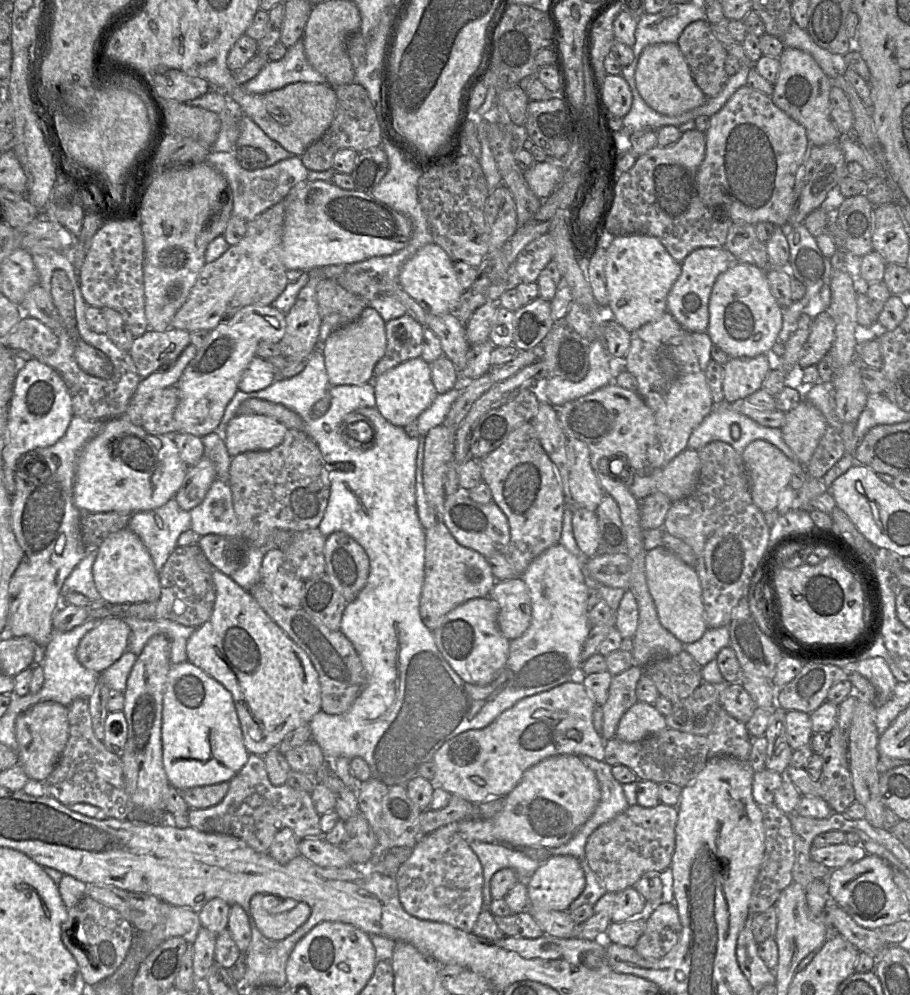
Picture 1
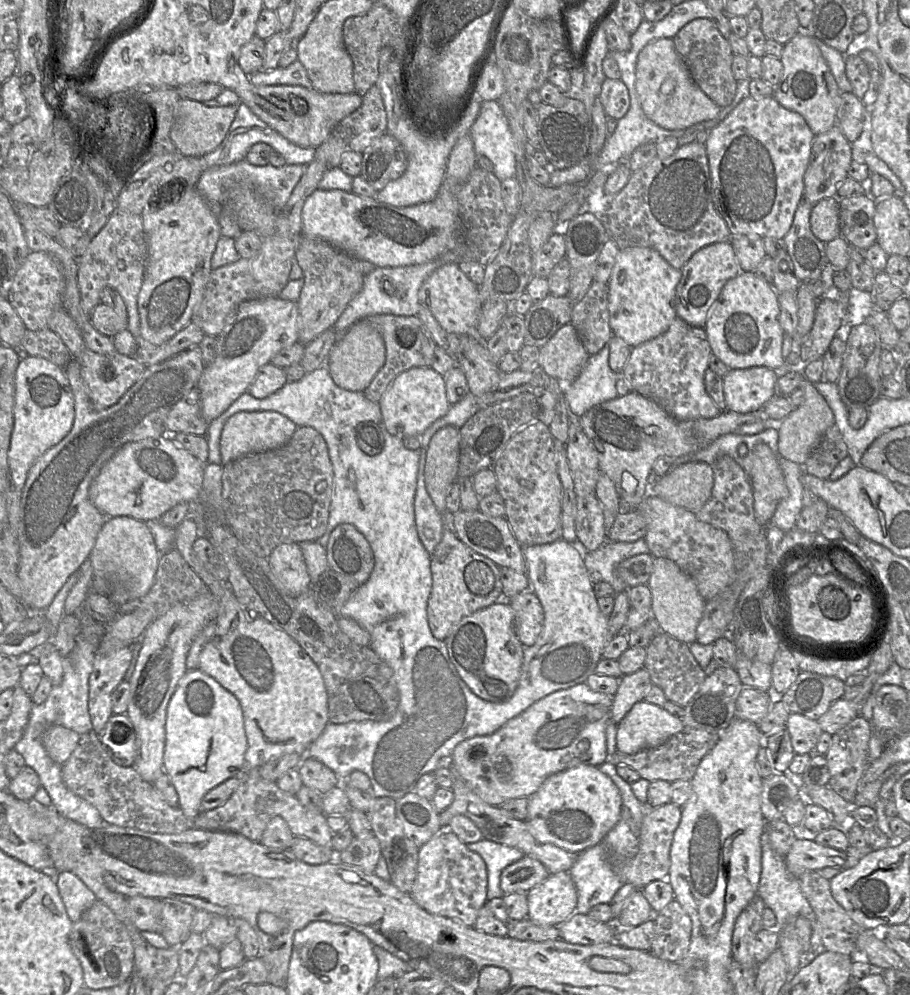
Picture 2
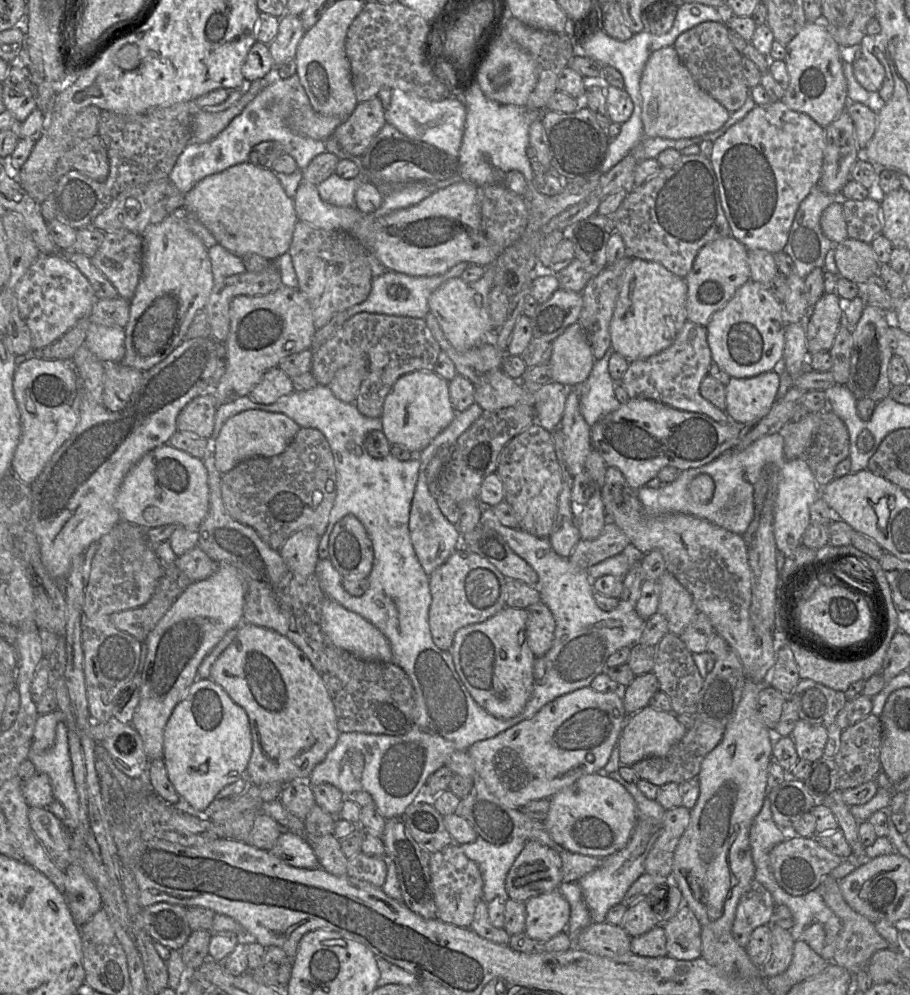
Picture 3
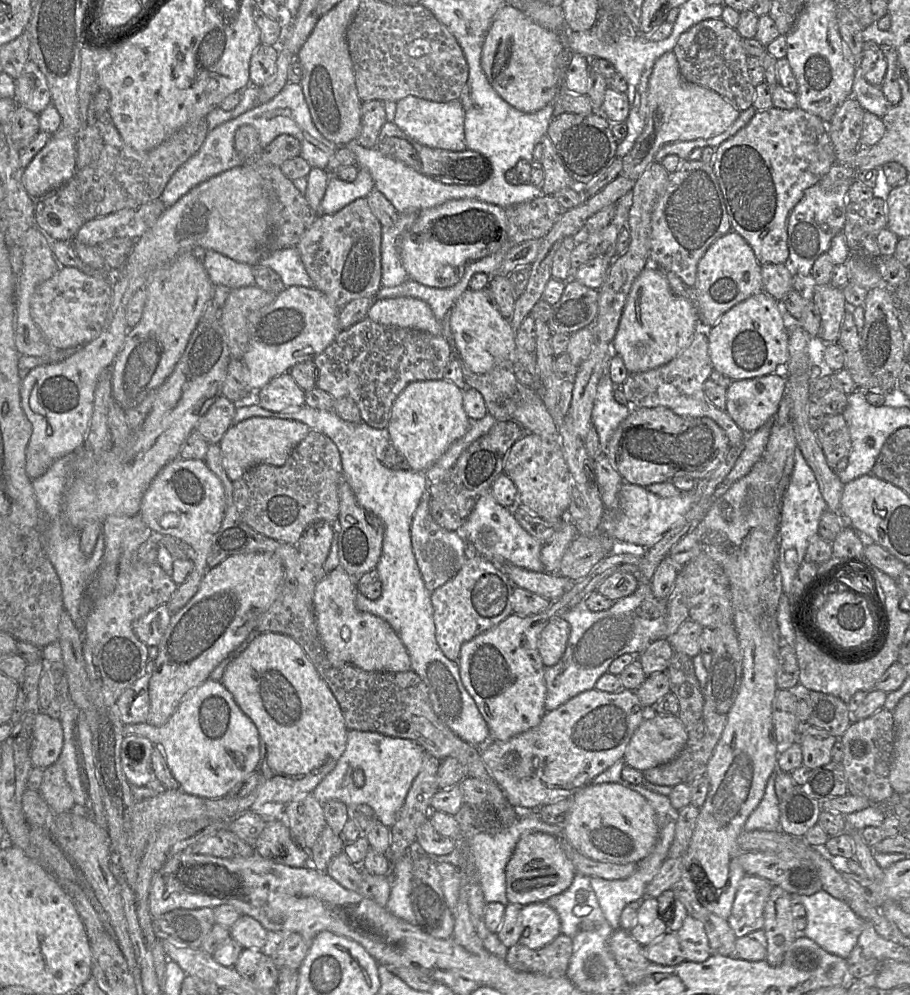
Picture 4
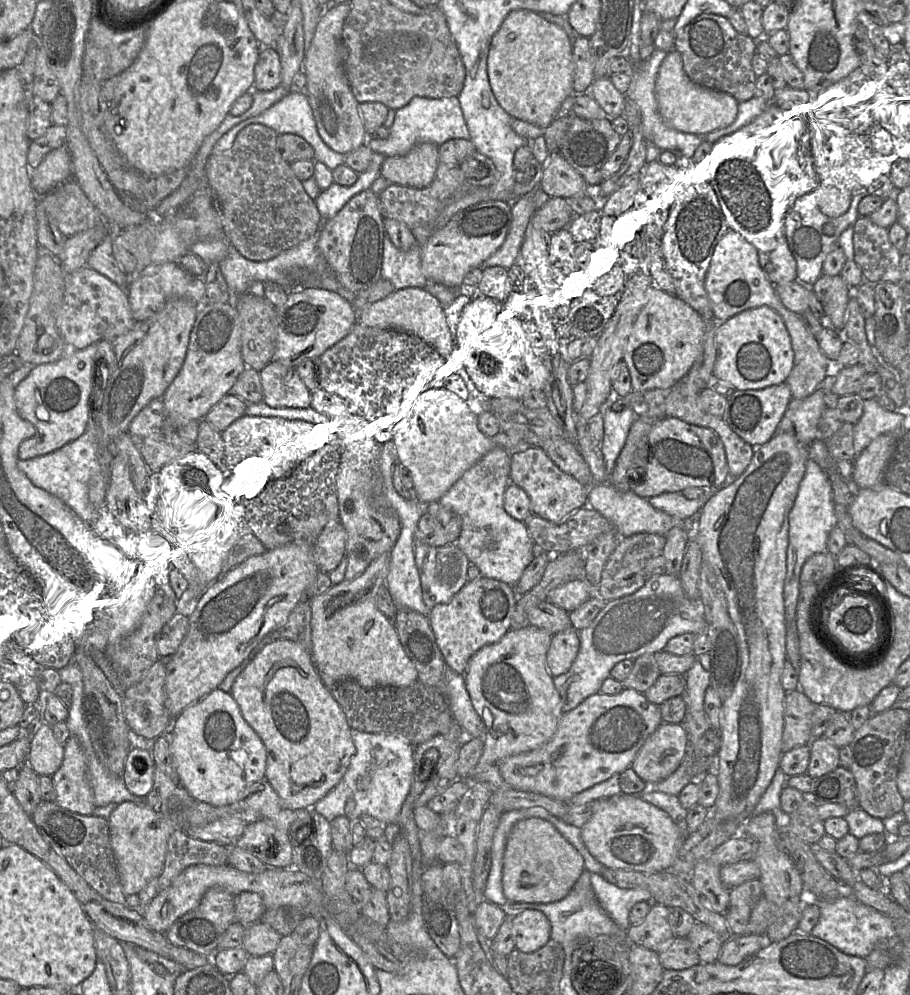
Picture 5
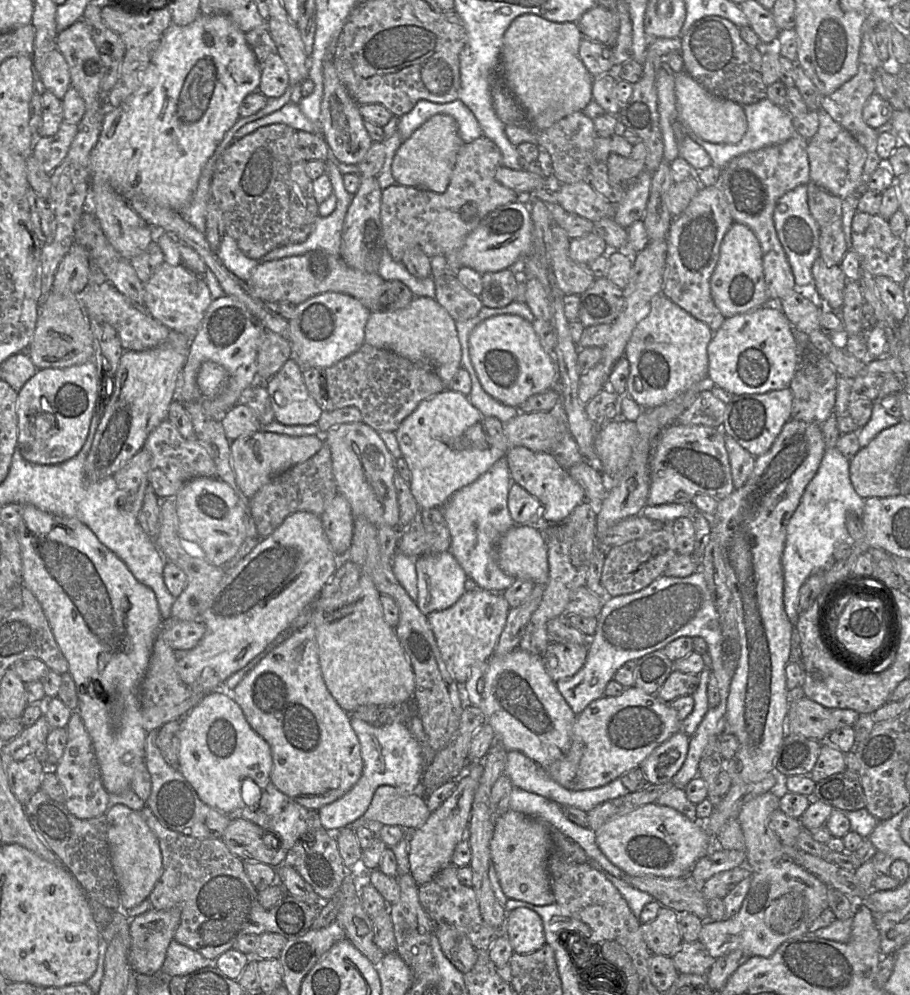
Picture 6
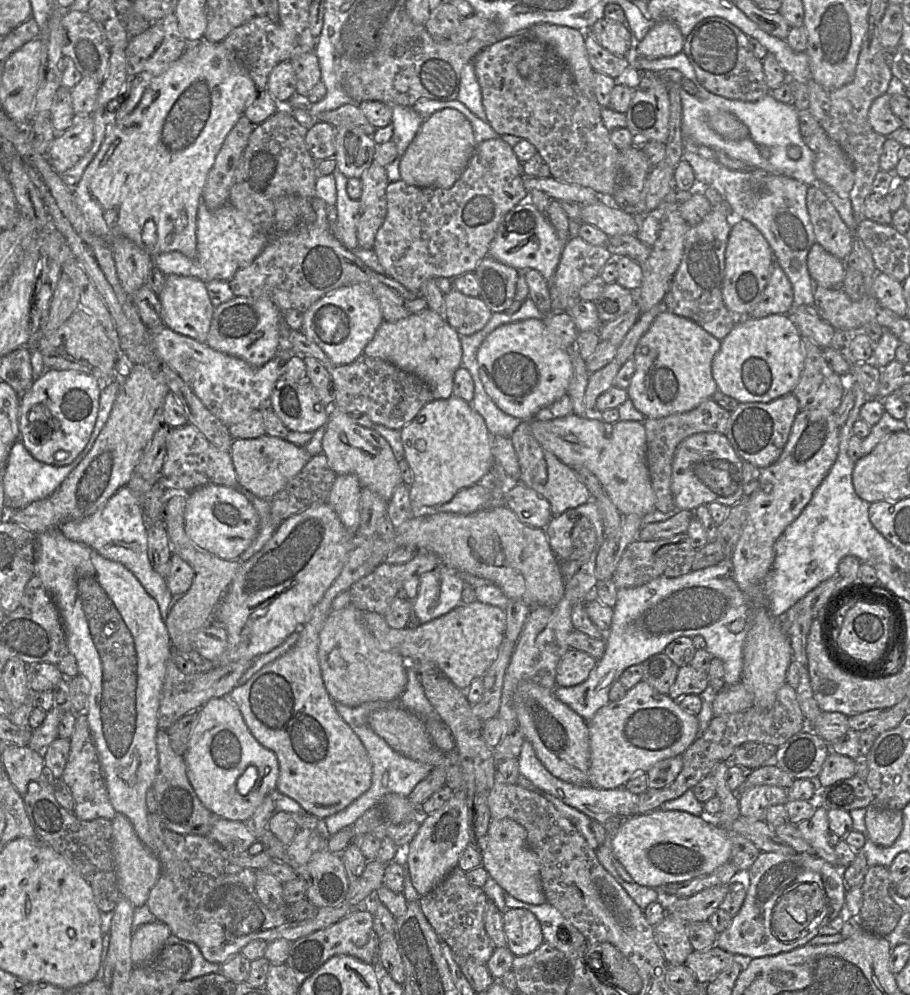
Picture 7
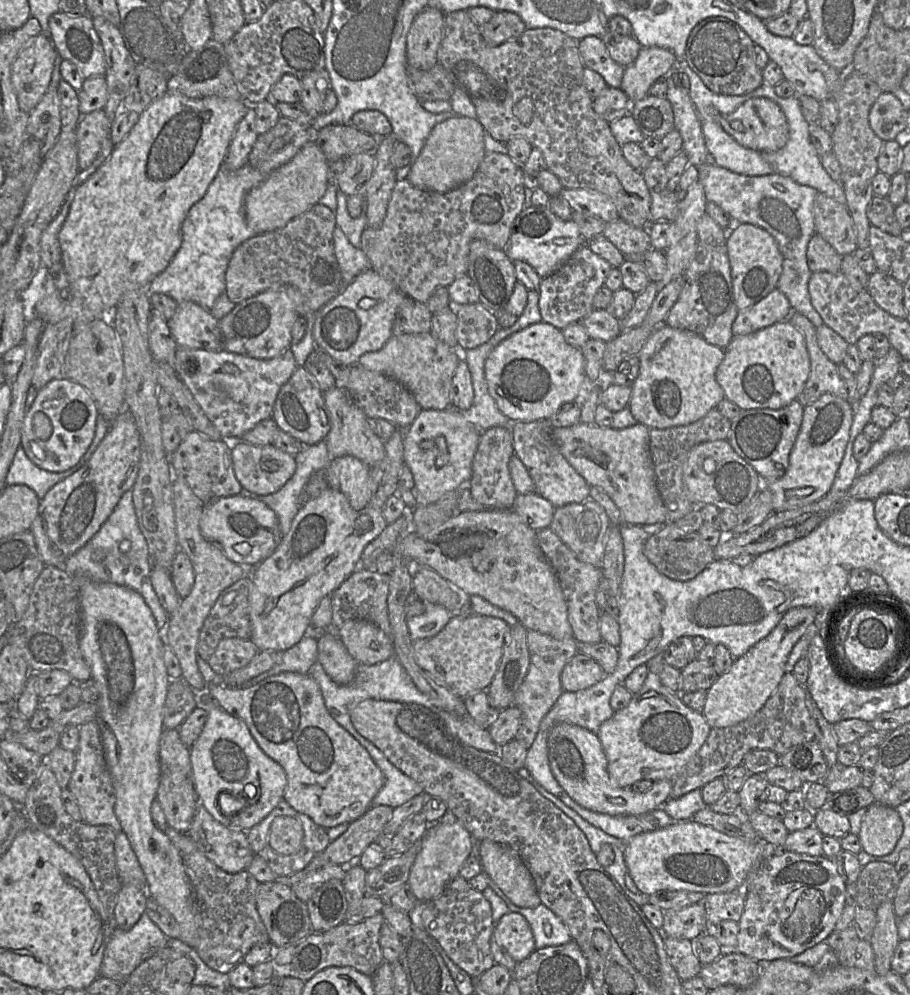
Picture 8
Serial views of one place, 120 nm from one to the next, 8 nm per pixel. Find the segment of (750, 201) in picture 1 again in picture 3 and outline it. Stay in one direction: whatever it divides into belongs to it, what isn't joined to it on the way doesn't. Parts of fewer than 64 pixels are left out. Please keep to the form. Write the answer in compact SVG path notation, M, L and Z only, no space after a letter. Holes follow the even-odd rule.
M782 101L756 105L744 118L716 139L710 161L716 175L730 235L747 249L764 249L772 254L784 251L800 203L817 186L822 173L824 151L825 128L809 115L790 109Z

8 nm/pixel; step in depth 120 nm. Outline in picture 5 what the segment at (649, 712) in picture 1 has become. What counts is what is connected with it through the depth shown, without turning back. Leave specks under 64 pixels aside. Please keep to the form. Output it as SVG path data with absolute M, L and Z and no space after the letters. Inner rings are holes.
M662 722L645 740L630 765L648 785L671 775L687 751L688 734L683 724Z

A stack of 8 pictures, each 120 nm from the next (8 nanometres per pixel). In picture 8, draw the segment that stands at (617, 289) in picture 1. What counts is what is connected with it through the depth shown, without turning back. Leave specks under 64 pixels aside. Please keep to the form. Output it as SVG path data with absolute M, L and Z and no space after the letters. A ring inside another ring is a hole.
M659 325L638 353L640 373L632 385L629 403L635 419L649 428L664 429L703 418L725 398L716 380L724 351L693 331Z

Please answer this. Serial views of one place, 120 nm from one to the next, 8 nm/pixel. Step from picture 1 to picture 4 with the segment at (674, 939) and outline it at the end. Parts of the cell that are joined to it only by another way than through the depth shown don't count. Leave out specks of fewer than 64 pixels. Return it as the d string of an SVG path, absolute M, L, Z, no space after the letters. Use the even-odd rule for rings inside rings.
M687 915L682 927L674 933L686 961L701 963L712 955L704 926L694 917Z

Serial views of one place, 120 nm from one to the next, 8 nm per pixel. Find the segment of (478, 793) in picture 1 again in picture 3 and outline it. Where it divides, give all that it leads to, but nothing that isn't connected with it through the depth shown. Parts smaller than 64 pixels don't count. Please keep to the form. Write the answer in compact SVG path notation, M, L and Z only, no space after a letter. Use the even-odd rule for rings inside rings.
M590 686L584 687L556 698L532 718L519 722L497 736L474 743L467 752L489 791L505 806L518 809L532 800L550 799L583 775L599 773L617 745L628 717L620 693L600 693Z

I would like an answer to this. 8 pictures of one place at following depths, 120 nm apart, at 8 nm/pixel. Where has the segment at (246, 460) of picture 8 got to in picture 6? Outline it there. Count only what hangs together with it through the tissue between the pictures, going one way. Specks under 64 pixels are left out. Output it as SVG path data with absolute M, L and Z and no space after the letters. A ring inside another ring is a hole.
M261 430L242 435L230 444L237 486L250 499L274 477L315 455L322 445L316 435L289 436Z

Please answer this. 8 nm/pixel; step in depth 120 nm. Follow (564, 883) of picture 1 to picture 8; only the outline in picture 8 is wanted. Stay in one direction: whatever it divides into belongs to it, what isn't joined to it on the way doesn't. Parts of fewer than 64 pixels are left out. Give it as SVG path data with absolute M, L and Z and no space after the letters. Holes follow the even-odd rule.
M510 911L503 915L494 925L494 936L517 963L536 950L531 927L520 913Z

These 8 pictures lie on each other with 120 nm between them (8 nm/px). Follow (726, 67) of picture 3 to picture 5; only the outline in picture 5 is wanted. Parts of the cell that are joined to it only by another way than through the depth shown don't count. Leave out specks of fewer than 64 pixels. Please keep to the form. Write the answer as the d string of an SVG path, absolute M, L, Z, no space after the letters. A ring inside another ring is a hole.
M703 14L675 37L675 50L680 53L684 71L692 82L727 93L742 103L752 99L756 93L757 76L752 67L756 42L750 36L737 32L728 18Z

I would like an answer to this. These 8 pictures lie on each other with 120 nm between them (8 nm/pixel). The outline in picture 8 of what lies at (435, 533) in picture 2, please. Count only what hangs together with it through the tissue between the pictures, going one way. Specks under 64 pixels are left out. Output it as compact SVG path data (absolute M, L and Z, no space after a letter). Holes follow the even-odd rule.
M427 603L426 610L419 616L407 619L407 627L411 640L431 638L437 635L451 620L454 613L441 605Z

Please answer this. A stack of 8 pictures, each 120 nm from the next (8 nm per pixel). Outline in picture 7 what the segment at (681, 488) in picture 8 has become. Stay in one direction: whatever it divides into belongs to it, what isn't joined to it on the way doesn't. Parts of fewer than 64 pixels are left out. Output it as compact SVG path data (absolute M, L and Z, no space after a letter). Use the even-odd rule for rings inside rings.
M709 398L690 411L660 418L646 417L644 419L647 436L647 462L658 510L664 513L676 513L678 511L671 490L672 464L678 446L684 439L696 433L718 432L725 434L730 413L714 401L713 398Z

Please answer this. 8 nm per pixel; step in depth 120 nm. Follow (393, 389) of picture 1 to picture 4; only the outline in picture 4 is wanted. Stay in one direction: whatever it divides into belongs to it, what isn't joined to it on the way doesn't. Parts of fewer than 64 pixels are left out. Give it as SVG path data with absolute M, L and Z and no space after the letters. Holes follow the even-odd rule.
M446 379L420 380L410 382L393 402L387 430L396 451L403 454L414 471L425 471L434 464L457 439L462 437L470 426L463 408L463 390Z

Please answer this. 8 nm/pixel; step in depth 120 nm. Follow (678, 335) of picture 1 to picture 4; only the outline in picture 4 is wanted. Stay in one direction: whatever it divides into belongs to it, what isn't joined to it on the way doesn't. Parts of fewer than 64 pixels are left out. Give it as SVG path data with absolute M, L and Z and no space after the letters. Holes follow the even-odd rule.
M698 324L691 344L670 362L657 368L629 373L621 385L629 405L633 408L664 406L680 416L708 417L714 420L726 433L729 446L745 443L747 434L732 420L725 410L715 407L704 394L704 383L710 378L713 366L708 348L709 329Z

